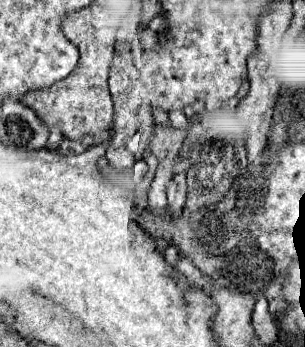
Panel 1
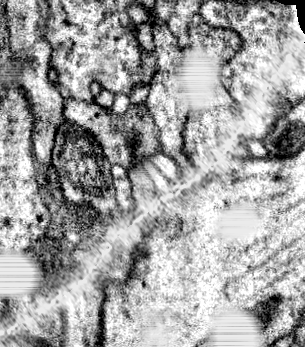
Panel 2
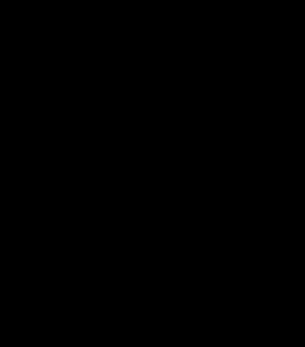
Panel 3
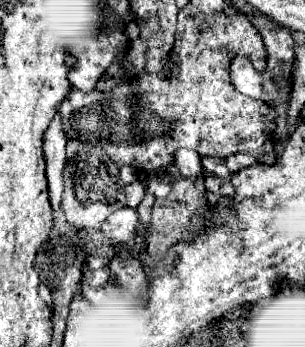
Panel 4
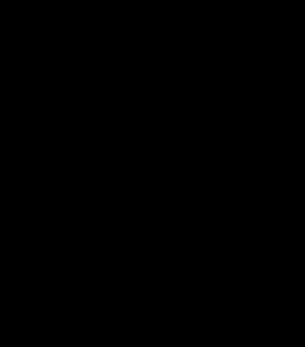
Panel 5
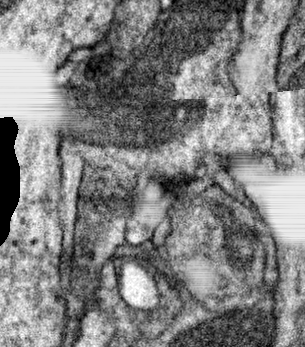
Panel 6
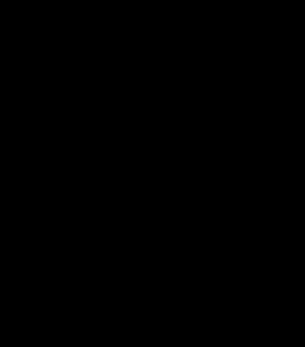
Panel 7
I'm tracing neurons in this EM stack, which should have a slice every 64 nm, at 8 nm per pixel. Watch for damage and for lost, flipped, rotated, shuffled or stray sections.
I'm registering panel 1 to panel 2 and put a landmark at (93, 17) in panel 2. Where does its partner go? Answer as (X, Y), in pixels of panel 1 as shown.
(204, 26)

